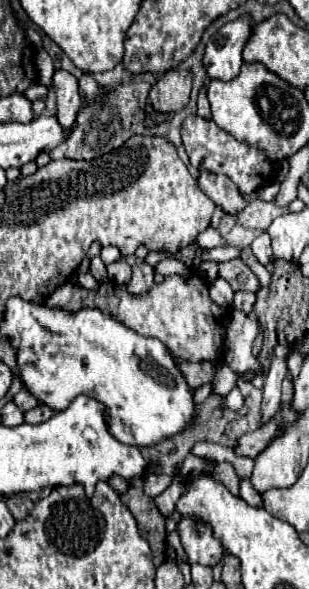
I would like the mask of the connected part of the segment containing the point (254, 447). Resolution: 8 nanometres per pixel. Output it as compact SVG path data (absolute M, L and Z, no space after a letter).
M271 420L271 422L263 424L259 430L239 436L233 450L243 458L255 458L263 448L267 448L267 440L271 440L271 436L275 436L275 432L279 432L279 420Z

